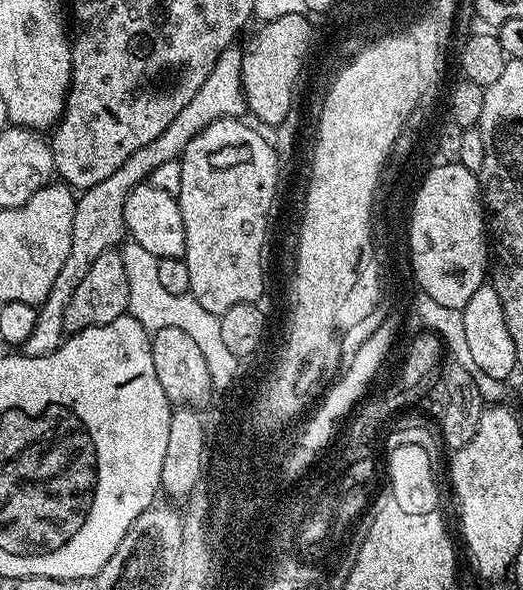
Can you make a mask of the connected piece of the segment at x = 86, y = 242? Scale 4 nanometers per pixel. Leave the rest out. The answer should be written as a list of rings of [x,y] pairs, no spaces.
[[[238,47],[227,48],[221,54],[221,58],[217,58],[217,62],[213,66],[209,78],[205,78],[201,90],[197,90],[197,94],[193,94],[189,106],[185,106],[185,110],[181,110],[181,114],[177,114],[177,118],[173,118],[173,122],[169,122],[169,126],[153,142],[149,142],[149,146],[141,146],[141,150],[137,150],[137,154],[125,158],[125,162],[121,166],[117,166],[117,170],[113,170],[113,174],[109,174],[109,178],[105,178],[105,182],[97,182],[97,186],[82,189],[81,195],[75,201],[71,253],[69,258],[65,258],[65,266],[61,266],[61,274],[57,274],[57,278],[53,282],[53,290],[49,290],[49,294],[43,299],[42,304],[38,305],[37,326],[33,328],[33,334],[29,334],[29,338],[21,346],[22,355],[53,354],[63,343],[65,306],[69,306],[69,298],[73,294],[73,290],[77,290],[78,284],[85,279],[89,266],[93,266],[93,262],[97,262],[97,258],[101,258],[101,254],[112,251],[124,239],[127,230],[125,226],[125,198],[127,195],[138,184],[144,183],[151,177],[153,170],[157,170],[157,166],[161,166],[161,162],[179,160],[185,146],[189,146],[189,142],[197,134],[201,134],[201,130],[205,130],[207,126],[218,120],[239,118],[244,115],[245,101],[240,80],[240,57],[241,52]]]

